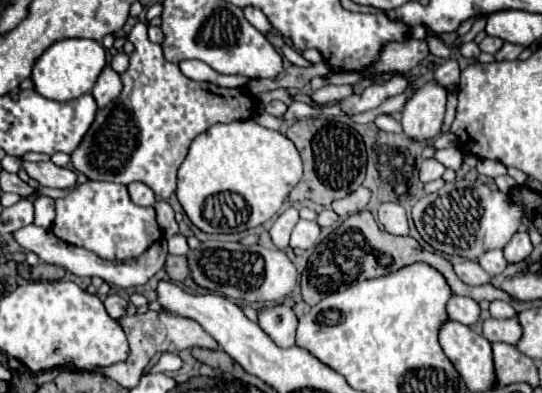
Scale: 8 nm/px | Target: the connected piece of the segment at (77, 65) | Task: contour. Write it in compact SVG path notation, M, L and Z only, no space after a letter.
M85 38L61 40L61 42L55 42L51 48L47 48L43 56L35 62L31 78L39 94L57 102L65 102L65 100L73 100L83 94L89 94L105 64L107 64L107 54L97 40L85 40Z

